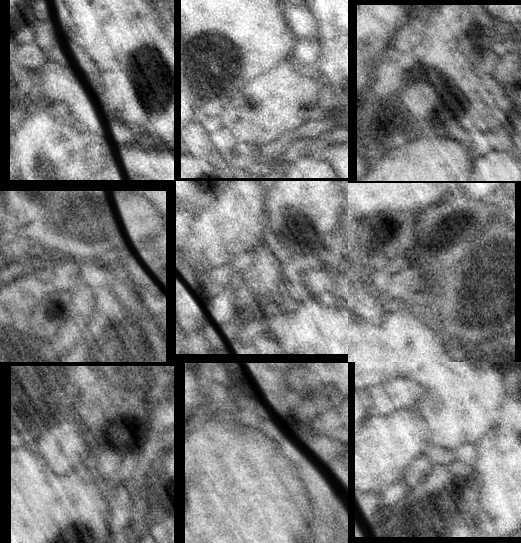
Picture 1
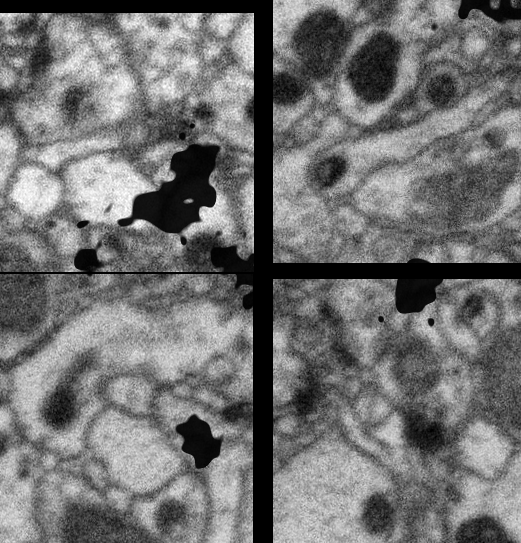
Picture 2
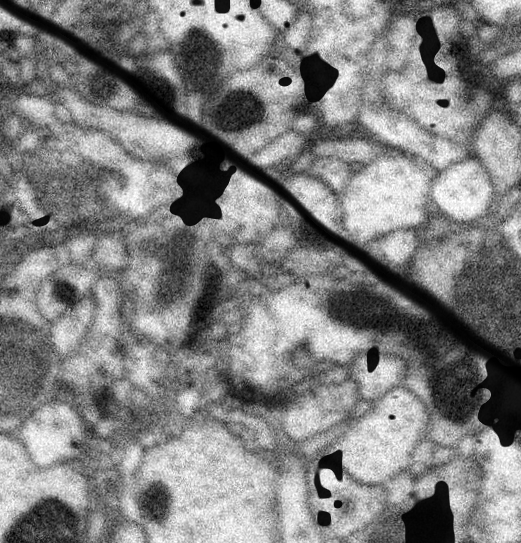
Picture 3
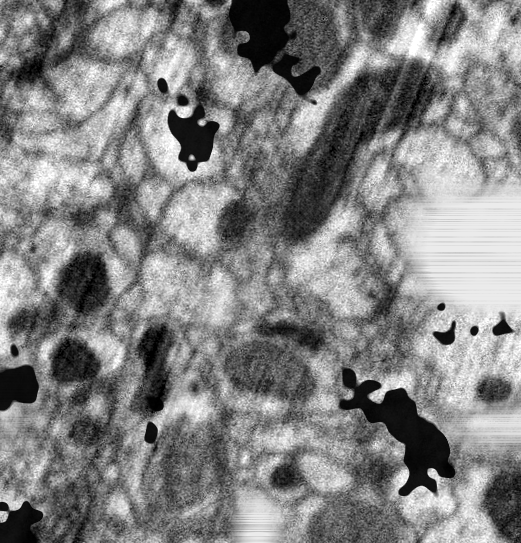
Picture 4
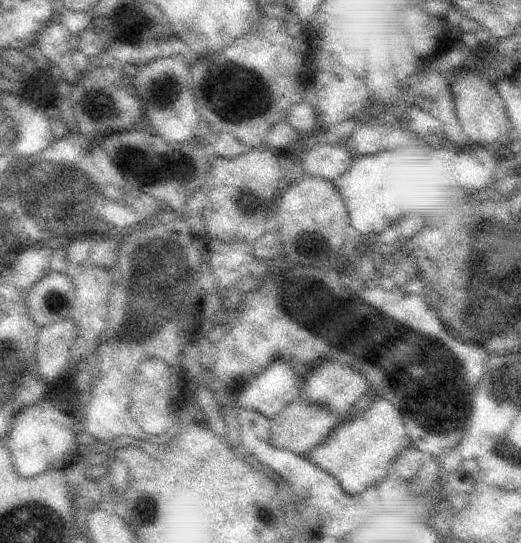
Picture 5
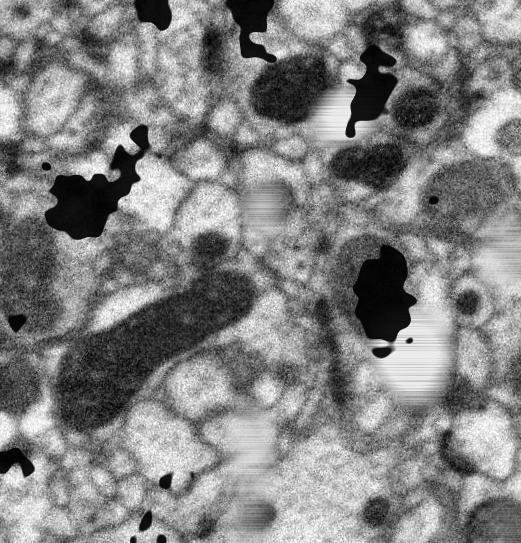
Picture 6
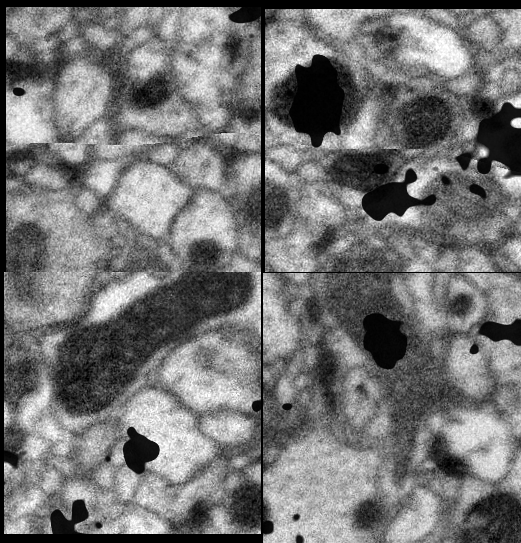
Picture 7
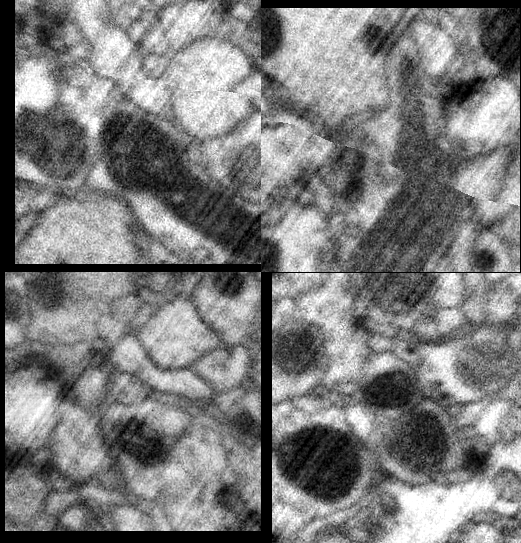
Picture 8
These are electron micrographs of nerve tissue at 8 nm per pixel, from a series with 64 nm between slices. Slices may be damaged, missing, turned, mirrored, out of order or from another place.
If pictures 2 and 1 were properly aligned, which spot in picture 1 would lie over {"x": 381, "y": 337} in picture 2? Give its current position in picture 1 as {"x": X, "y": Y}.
{"x": 147, "y": 330}

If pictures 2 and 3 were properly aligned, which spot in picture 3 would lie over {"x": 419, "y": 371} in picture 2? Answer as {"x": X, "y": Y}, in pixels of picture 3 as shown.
{"x": 117, "y": 357}

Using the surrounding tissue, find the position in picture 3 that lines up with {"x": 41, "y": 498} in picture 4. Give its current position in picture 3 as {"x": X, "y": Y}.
{"x": 36, "y": 45}

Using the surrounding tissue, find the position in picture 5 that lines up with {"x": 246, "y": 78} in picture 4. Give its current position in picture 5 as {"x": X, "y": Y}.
{"x": 453, "y": 250}

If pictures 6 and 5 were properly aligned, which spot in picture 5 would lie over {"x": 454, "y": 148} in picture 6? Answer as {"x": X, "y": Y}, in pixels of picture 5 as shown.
{"x": 66, "y": 148}

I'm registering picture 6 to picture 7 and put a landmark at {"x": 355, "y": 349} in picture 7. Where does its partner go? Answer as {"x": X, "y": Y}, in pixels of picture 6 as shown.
{"x": 365, "y": 348}

